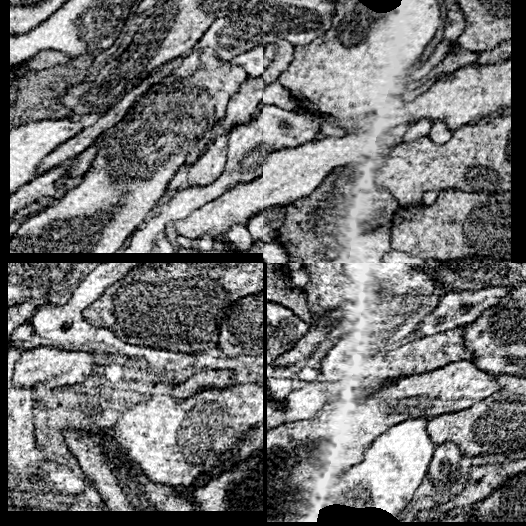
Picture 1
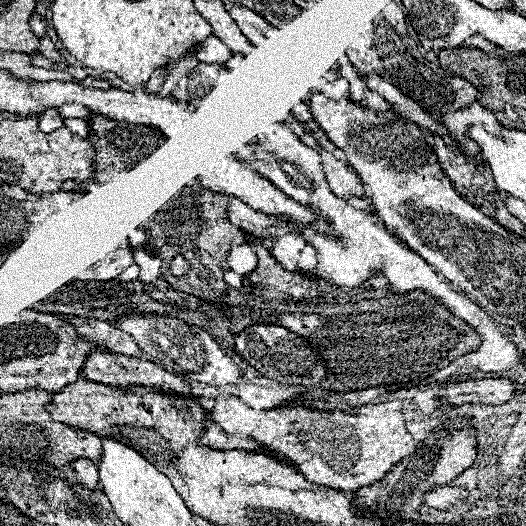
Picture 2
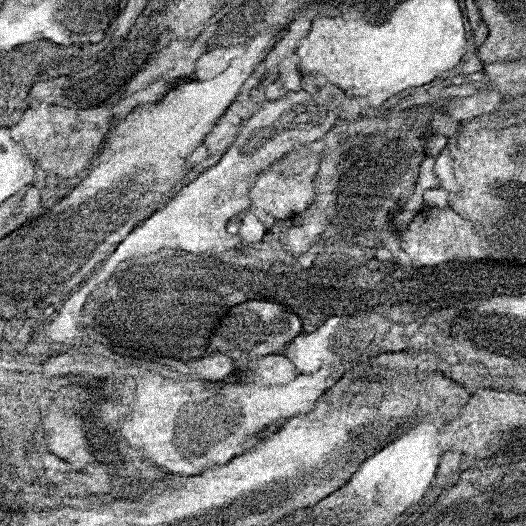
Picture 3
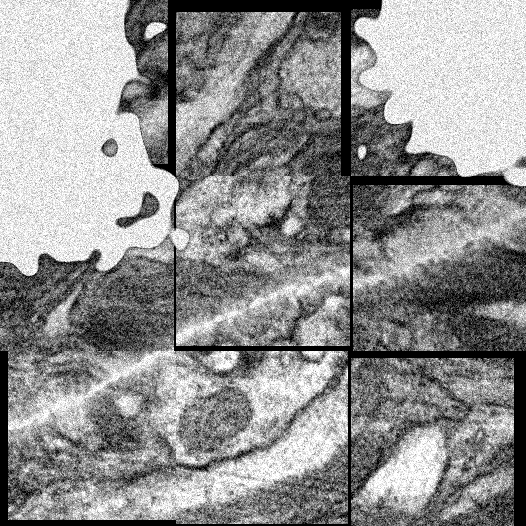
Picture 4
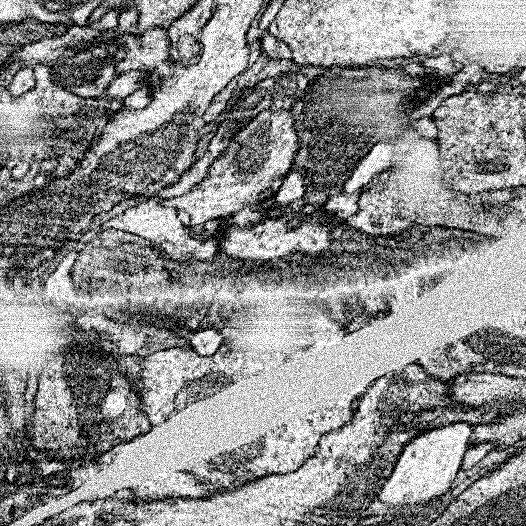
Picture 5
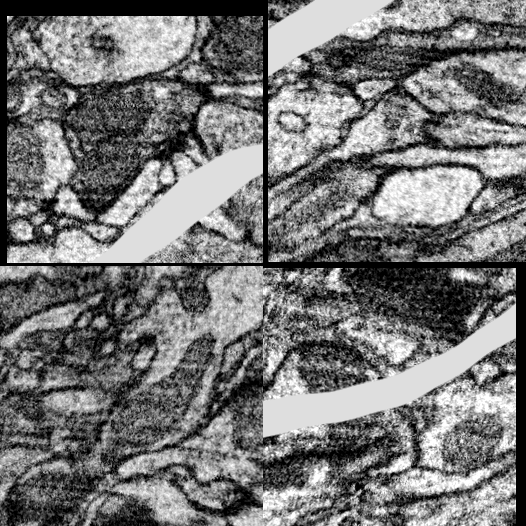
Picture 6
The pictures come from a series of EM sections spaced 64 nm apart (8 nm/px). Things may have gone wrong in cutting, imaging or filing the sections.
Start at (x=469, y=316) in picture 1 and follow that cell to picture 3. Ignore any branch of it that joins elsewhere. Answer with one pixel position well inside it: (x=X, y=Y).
(x=399, y=338)

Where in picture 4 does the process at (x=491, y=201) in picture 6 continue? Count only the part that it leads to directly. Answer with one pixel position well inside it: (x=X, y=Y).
(x=459, y=465)

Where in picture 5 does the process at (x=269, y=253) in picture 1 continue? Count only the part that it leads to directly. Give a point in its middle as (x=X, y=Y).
(x=292, y=189)

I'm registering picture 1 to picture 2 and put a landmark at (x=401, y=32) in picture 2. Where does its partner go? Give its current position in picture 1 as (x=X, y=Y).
(x=138, y=20)

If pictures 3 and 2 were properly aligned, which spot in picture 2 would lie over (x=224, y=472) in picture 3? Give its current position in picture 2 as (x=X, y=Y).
(x=308, y=487)

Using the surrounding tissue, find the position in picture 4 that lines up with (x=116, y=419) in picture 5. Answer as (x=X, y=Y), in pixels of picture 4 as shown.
(x=129, y=419)

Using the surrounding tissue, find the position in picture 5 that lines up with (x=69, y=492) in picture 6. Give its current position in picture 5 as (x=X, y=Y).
(x=56, y=223)

